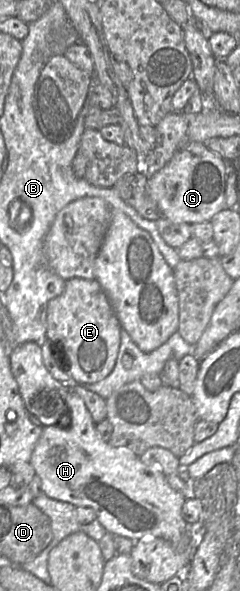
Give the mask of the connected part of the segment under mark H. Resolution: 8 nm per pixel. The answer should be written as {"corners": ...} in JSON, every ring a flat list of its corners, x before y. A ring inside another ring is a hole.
{"corners":[[74,381,63,382,69,385,69,389,61,389,59,392,56,392,57,395,61,397,64,403,67,406,68,412,70,414,70,423,66,426,44,426,42,429,41,436,37,441,34,450,30,458,30,465,33,467,35,474,41,479,41,487,43,493,49,498,68,502,76,507,90,507,96,513,96,519,101,523,101,525,106,529,107,532,114,534,115,536,123,536,129,538,133,541,137,541,142,538,162,538,169,541,170,543,179,543,183,537,191,537,192,532,204,532,201,529,201,526,190,526,184,519,182,514,182,507,185,502,185,498,173,490,167,480,166,475,158,466,150,466,141,461,140,457,134,455,133,453,127,452,123,449,118,449,111,446,107,441,103,440,96,430,96,424,94,423,90,412,88,411,83,399,73,391,73,386,77,383]]}

